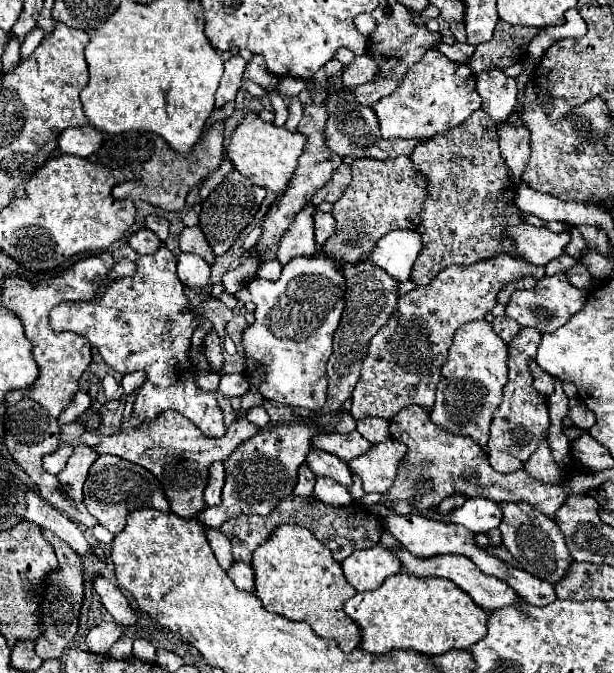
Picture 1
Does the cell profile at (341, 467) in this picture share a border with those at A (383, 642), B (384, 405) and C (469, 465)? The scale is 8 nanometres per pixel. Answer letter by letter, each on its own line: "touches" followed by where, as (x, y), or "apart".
A: apart
B: apart
C: apart

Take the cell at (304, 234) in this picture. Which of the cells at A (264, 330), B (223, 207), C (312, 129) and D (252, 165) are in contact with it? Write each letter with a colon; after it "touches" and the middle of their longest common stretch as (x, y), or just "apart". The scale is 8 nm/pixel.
A: touches (298, 256)
B: apart
C: touches (292, 221)
D: apart

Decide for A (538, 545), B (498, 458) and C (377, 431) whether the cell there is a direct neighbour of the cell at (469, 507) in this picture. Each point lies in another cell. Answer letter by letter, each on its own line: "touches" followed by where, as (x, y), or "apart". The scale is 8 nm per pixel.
A: touches (501, 512)
B: apart
C: apart

